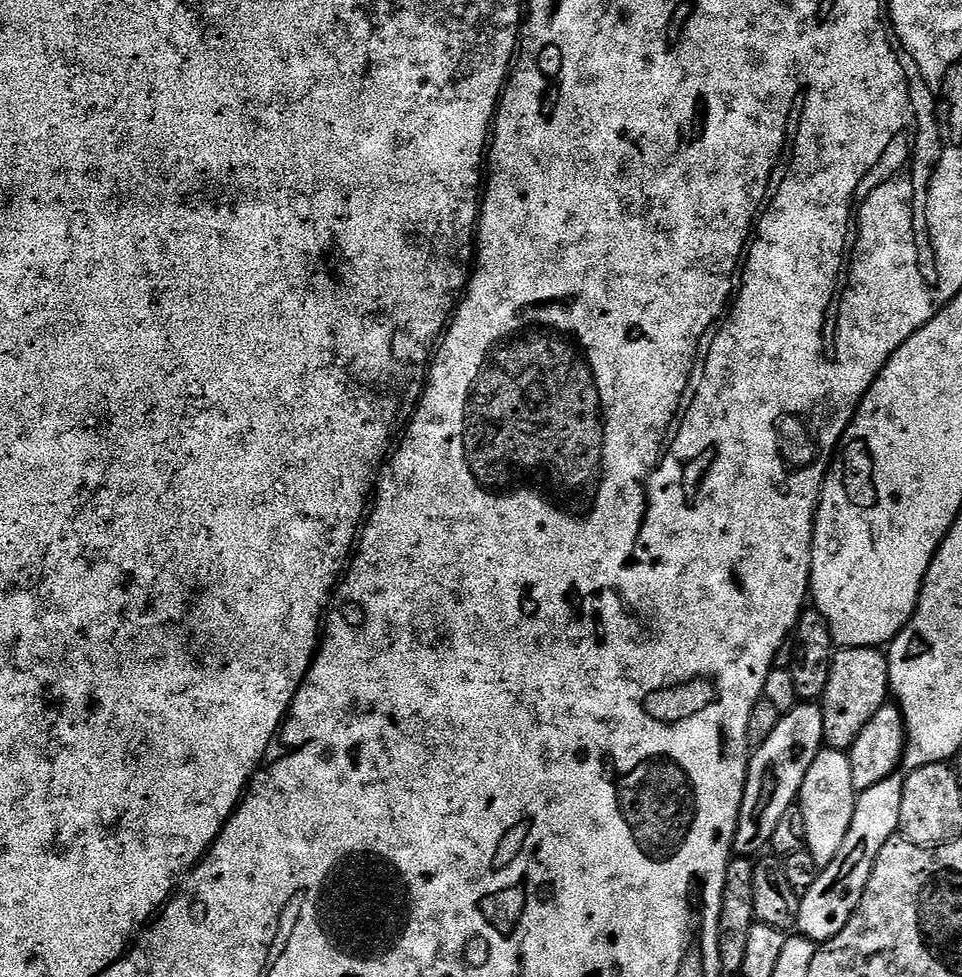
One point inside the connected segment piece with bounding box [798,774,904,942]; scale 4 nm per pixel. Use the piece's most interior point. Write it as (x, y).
(830, 903)

